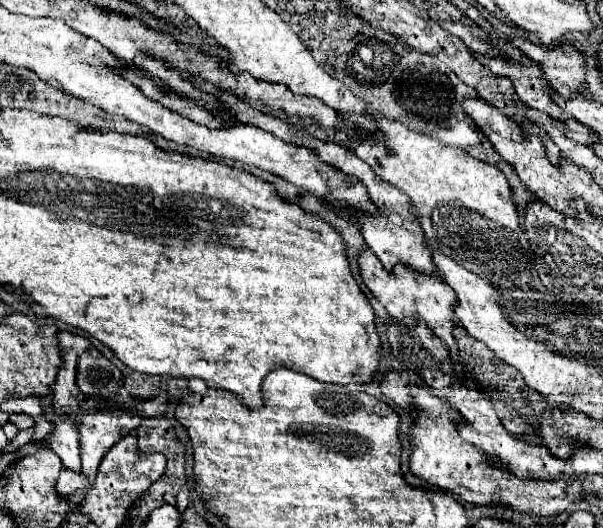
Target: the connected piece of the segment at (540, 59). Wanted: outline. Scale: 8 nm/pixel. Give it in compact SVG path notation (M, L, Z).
M524 38L508 40L542 68L542 80L546 80L554 92L562 94L564 98L568 98L572 92L584 92L586 66L582 54L574 46L544 46Z

